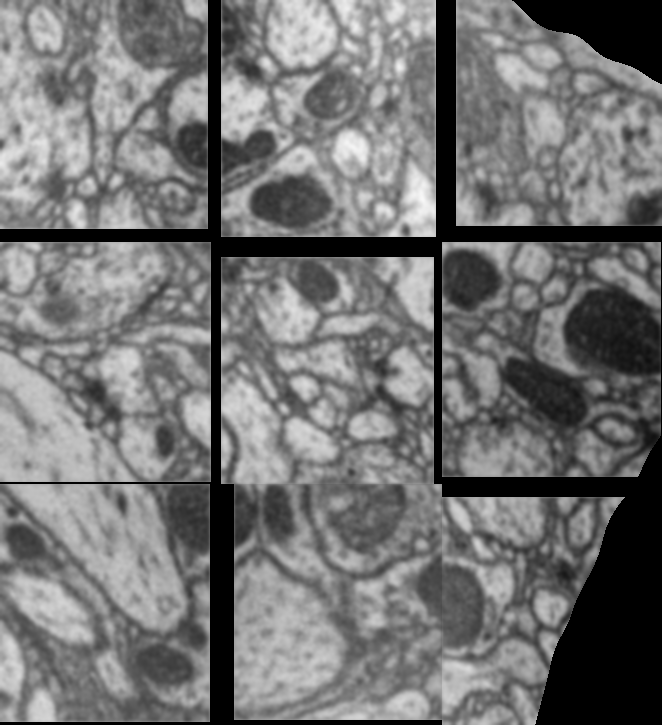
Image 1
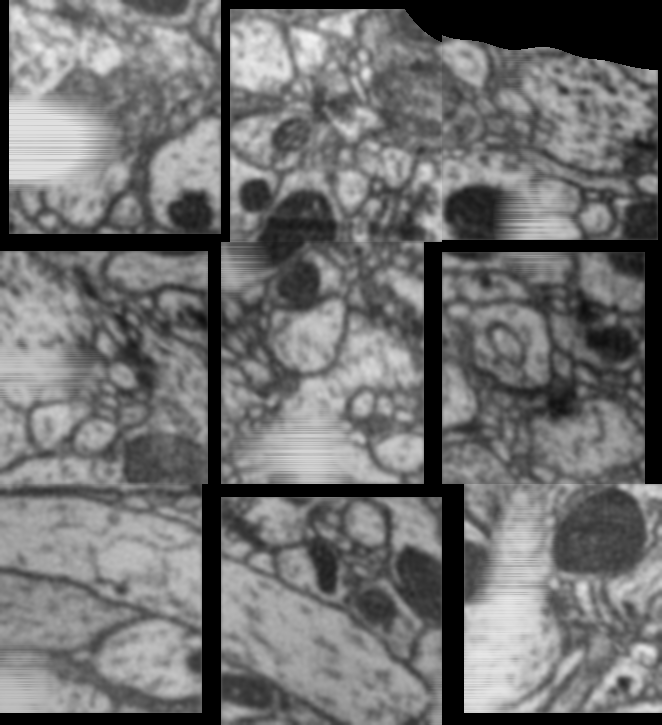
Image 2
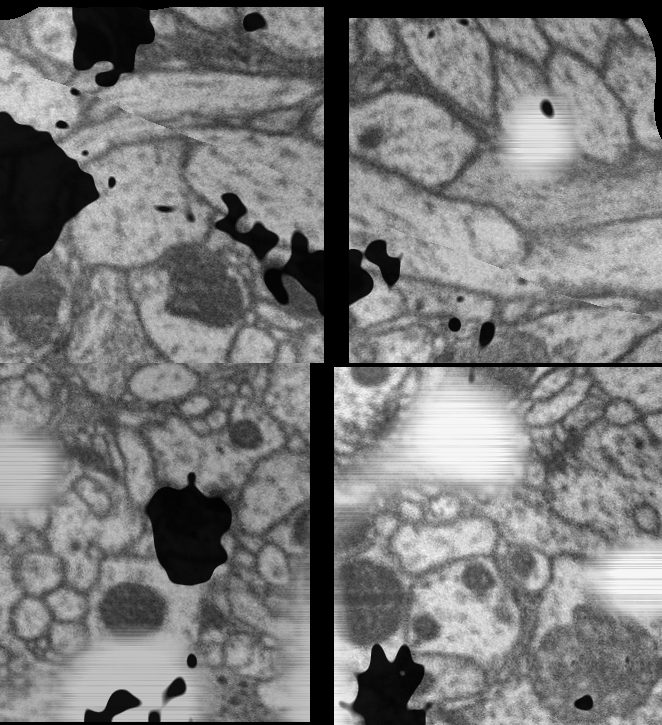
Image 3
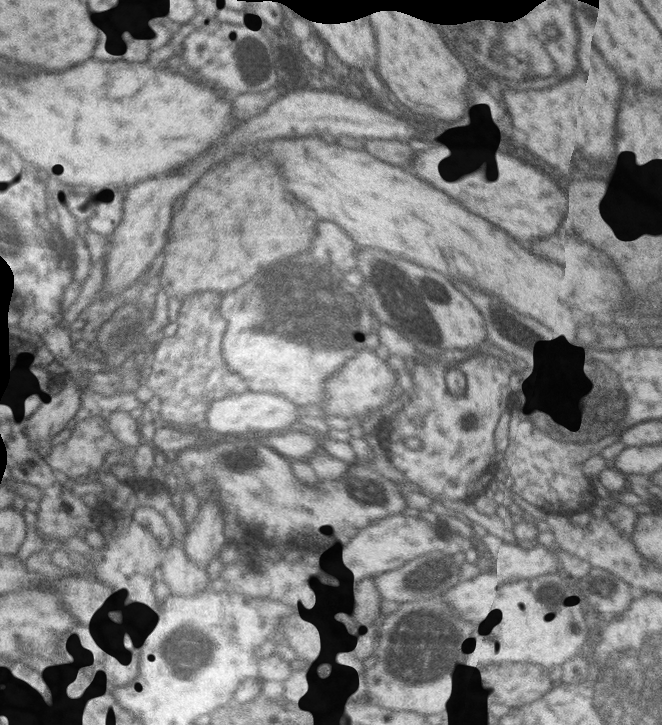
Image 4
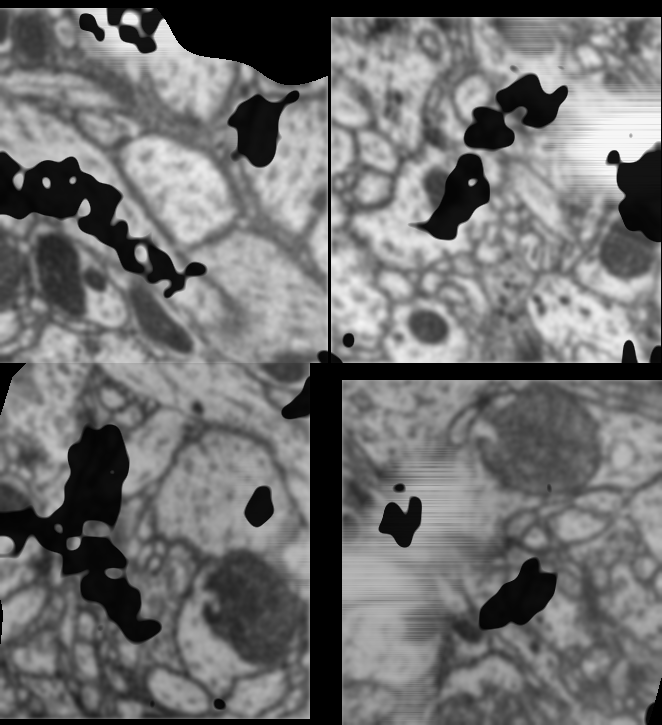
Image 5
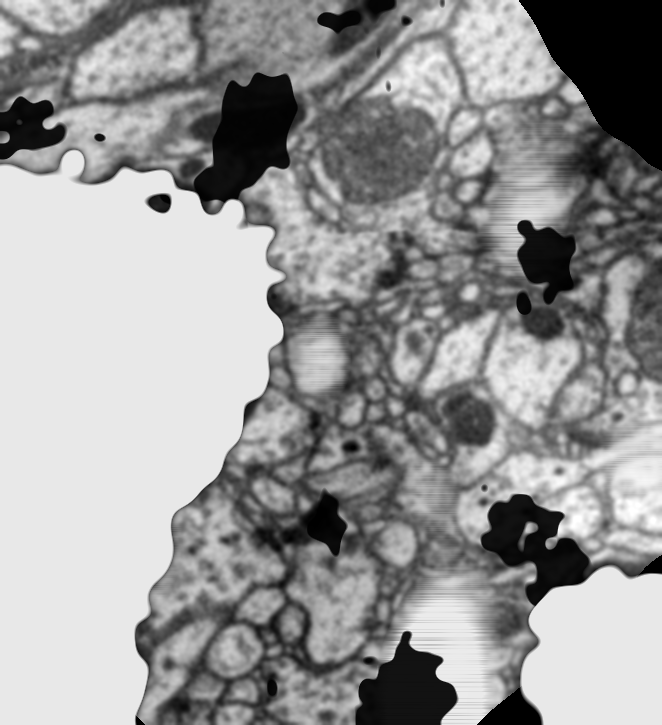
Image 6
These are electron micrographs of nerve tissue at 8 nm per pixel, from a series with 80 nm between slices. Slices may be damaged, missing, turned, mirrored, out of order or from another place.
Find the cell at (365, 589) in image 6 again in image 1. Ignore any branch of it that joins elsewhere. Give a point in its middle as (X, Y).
(452, 267)

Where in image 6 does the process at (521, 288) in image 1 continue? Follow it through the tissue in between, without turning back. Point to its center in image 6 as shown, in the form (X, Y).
(261, 607)

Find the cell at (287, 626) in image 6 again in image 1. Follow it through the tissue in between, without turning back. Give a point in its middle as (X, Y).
(528, 260)

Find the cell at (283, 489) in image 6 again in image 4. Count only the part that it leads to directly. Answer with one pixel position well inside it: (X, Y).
(206, 536)

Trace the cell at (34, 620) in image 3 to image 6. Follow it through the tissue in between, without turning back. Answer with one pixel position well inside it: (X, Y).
(238, 649)

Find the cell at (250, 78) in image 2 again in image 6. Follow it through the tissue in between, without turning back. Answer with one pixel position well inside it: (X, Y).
(651, 492)

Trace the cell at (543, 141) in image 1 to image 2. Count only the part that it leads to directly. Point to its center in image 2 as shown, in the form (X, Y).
(510, 100)

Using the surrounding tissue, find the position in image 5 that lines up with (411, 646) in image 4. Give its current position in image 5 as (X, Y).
(624, 240)

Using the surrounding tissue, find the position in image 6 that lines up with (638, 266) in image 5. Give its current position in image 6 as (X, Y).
(490, 415)

